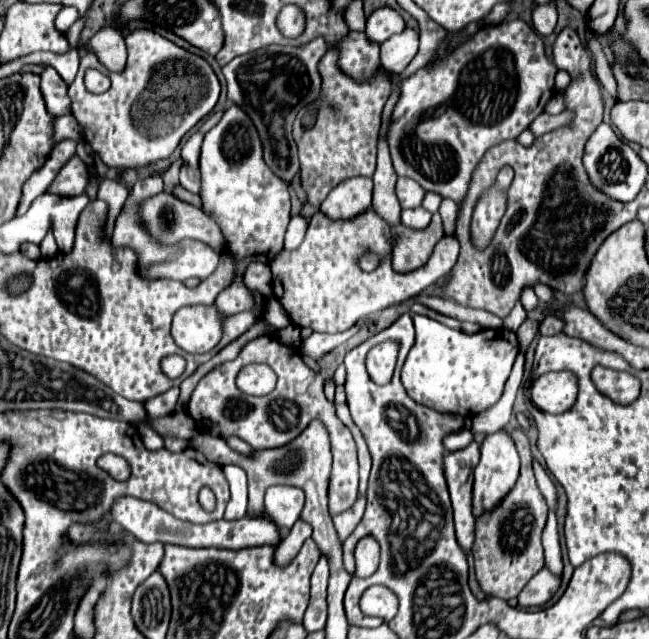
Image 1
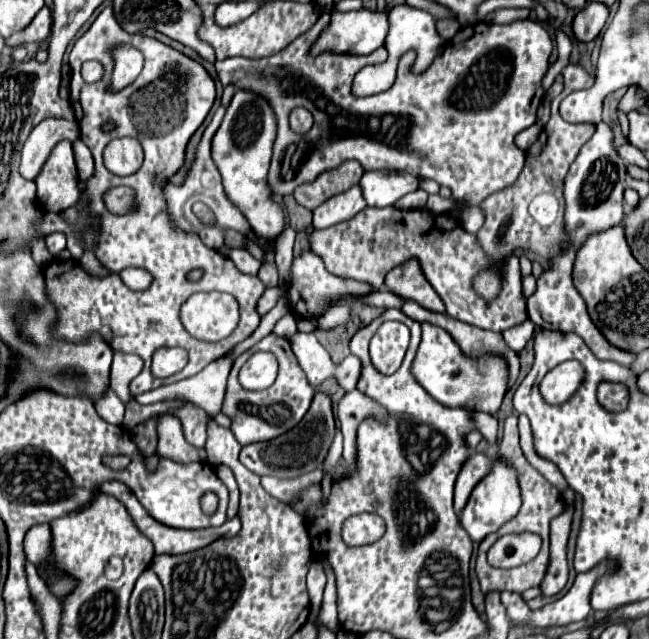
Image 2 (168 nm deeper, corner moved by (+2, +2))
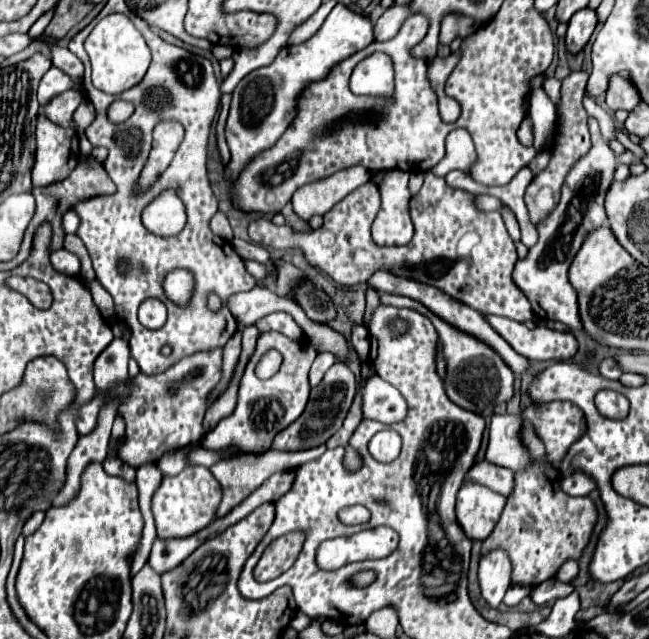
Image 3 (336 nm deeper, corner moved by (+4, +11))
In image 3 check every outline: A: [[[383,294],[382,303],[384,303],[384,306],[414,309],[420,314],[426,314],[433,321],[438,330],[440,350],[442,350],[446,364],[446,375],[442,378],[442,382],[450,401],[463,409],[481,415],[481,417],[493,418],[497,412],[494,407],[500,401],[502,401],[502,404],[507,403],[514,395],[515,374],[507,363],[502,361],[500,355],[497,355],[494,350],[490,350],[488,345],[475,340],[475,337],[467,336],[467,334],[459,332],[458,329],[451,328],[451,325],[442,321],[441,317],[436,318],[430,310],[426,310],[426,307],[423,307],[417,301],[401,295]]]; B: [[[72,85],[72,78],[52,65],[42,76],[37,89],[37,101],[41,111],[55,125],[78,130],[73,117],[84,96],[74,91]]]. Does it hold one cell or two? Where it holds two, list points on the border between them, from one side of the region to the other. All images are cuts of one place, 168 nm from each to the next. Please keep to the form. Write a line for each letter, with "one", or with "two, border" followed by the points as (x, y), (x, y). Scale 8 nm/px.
A: one
B: two, border (72, 89), (67, 88), (56, 94), (40, 107)

